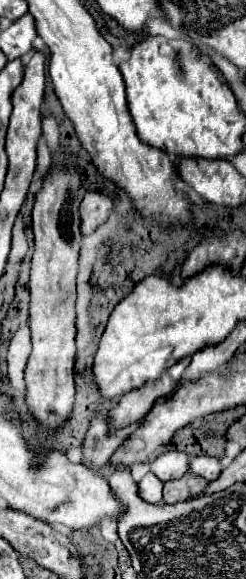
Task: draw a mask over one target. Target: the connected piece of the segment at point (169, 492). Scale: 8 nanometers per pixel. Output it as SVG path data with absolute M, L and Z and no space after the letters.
M186 473L180 479L174 481L166 481L164 483L164 501L166 503L178 503L178 501L186 501L192 495L198 495L204 491L204 487L208 485L206 479Z

